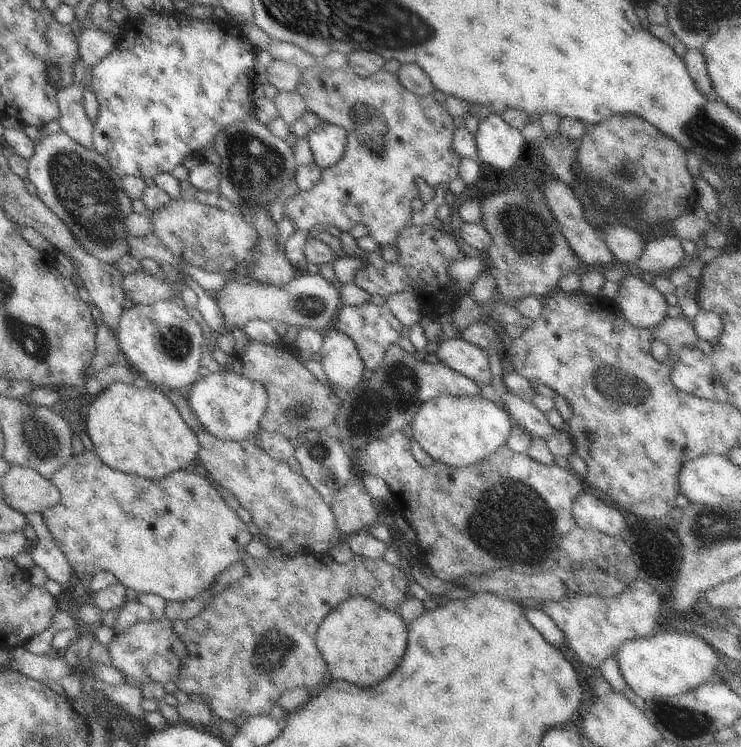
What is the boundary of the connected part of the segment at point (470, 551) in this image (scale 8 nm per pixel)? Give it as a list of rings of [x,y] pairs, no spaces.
[[[403,431],[390,434],[388,438],[384,440],[376,440],[376,442],[370,442],[364,446],[364,450],[356,450],[354,452],[354,470],[353,474],[372,474],[372,476],[378,476],[382,478],[390,492],[400,501],[400,516],[410,524],[410,528],[416,532],[417,545],[419,546],[420,558],[422,564],[428,566],[433,575],[440,580],[446,580],[451,582],[454,578],[458,578],[458,575],[466,574],[469,572],[485,573],[486,571],[493,572],[500,570],[500,568],[506,568],[512,572],[520,572],[524,575],[533,575],[538,573],[547,573],[553,571],[556,568],[556,560],[560,556],[560,543],[564,540],[564,535],[571,533],[572,530],[576,530],[576,520],[573,516],[573,502],[582,494],[586,489],[585,481],[583,477],[576,474],[573,470],[565,470],[559,465],[546,465],[544,463],[536,462],[533,460],[530,453],[517,453],[512,451],[507,445],[502,445],[494,453],[475,462],[467,467],[451,467],[444,463],[435,461],[428,467],[422,467],[418,464],[418,461],[412,455],[410,450],[409,434]]]

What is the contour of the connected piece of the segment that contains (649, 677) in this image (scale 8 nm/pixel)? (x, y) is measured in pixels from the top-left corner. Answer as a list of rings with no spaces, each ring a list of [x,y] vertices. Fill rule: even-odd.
[[[664,629],[648,638],[624,642],[617,656],[629,691],[644,700],[679,697],[710,683],[717,676],[721,655],[701,637]]]

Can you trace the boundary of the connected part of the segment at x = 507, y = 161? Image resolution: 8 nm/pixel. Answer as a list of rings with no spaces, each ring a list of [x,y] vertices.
[[[496,113],[484,117],[475,133],[479,162],[506,170],[527,152],[527,141],[521,130],[512,128]]]

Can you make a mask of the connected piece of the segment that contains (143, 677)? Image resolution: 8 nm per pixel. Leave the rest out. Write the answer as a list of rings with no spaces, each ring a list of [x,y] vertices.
[[[164,616],[152,622],[138,620],[122,634],[115,634],[115,638],[107,647],[111,665],[122,674],[122,683],[141,689],[151,682],[160,683],[162,686],[171,680],[177,682],[188,650],[184,642],[176,636],[172,623]]]

